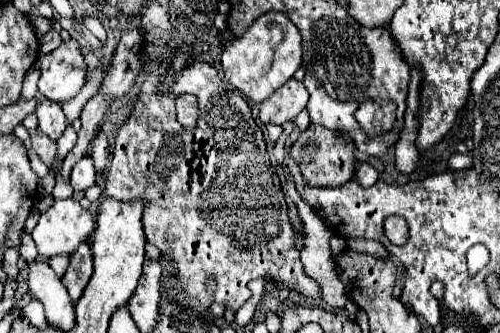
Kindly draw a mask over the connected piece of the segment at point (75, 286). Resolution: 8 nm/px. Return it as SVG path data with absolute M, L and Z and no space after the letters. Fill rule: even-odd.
M80 243L78 249L70 255L70 265L62 275L62 283L68 289L72 303L78 303L90 277L92 277L92 251L88 243Z

